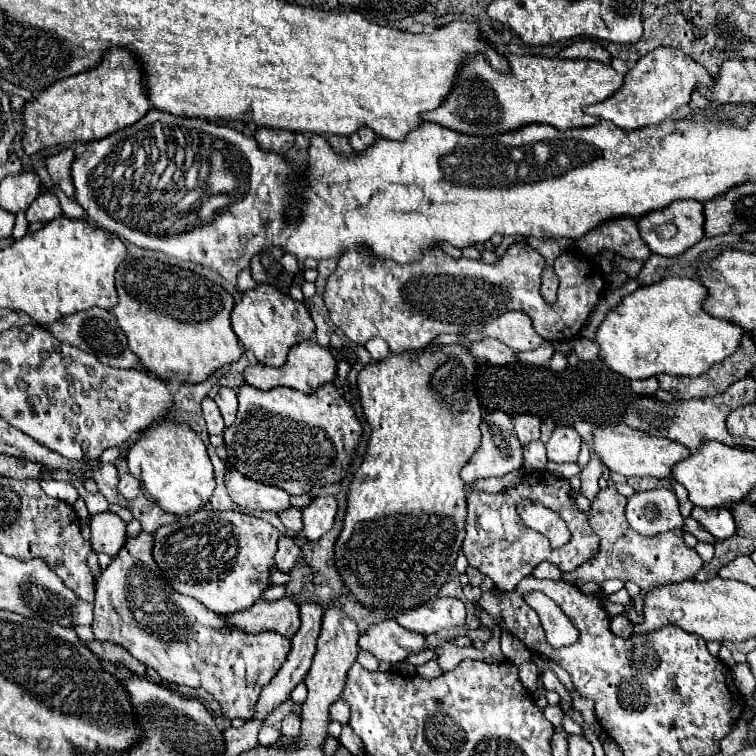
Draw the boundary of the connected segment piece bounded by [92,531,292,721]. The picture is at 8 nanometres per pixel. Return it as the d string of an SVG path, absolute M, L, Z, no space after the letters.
M144 531L140 533L138 539L128 539L124 549L118 553L118 557L112 559L108 569L102 571L100 581L96 585L92 629L98 641L122 645L140 663L152 667L164 681L174 685L184 685L190 689L208 691L220 703L222 713L230 721L252 719L262 689L280 671L292 647L292 641L284 635L276 635L276 631L262 631L256 635L248 635L246 631L236 631L234 627L228 627L228 619L224 619L224 615L220 617L204 609L202 603L196 603L196 599L180 595L170 583L166 583L164 575L160 575L160 569L152 559L152 535Z

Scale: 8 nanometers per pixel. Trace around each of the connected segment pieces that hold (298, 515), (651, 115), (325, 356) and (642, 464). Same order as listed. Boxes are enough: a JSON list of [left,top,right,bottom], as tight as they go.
[[278,507,302,533],[586,47,716,131],[244,341,336,393],[590,423,690,479]]

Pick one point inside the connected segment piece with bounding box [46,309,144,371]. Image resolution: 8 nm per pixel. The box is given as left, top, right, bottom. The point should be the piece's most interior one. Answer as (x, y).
(96, 331)

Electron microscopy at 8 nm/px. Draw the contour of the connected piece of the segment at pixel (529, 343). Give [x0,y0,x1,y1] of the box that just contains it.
[460,311,544,351]

